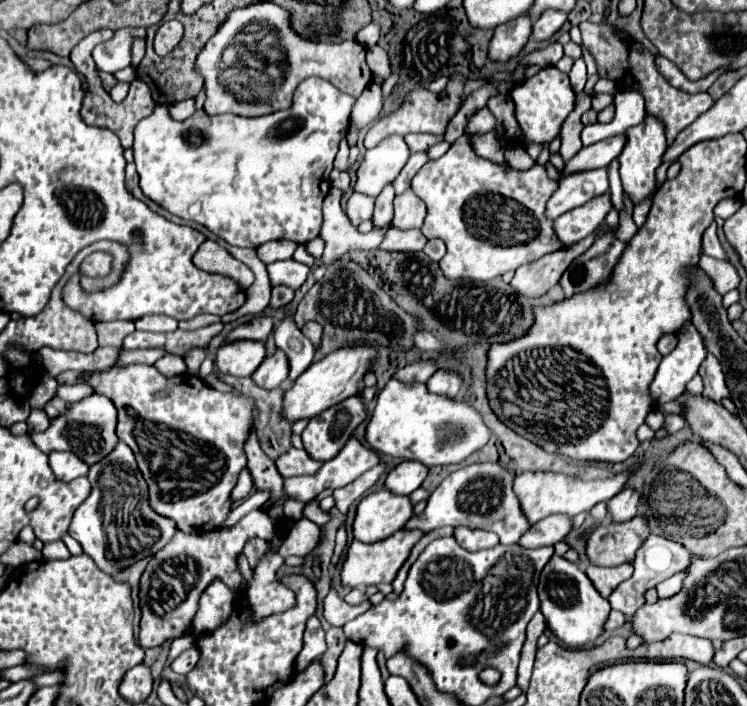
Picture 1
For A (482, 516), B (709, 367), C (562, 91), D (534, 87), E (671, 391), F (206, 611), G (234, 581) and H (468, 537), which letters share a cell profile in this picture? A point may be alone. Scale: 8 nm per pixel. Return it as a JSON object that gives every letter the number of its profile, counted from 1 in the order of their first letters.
{"A":1,"B":2,"C":3,"D":3,"E":4,"F":5,"G":6,"H":7}

